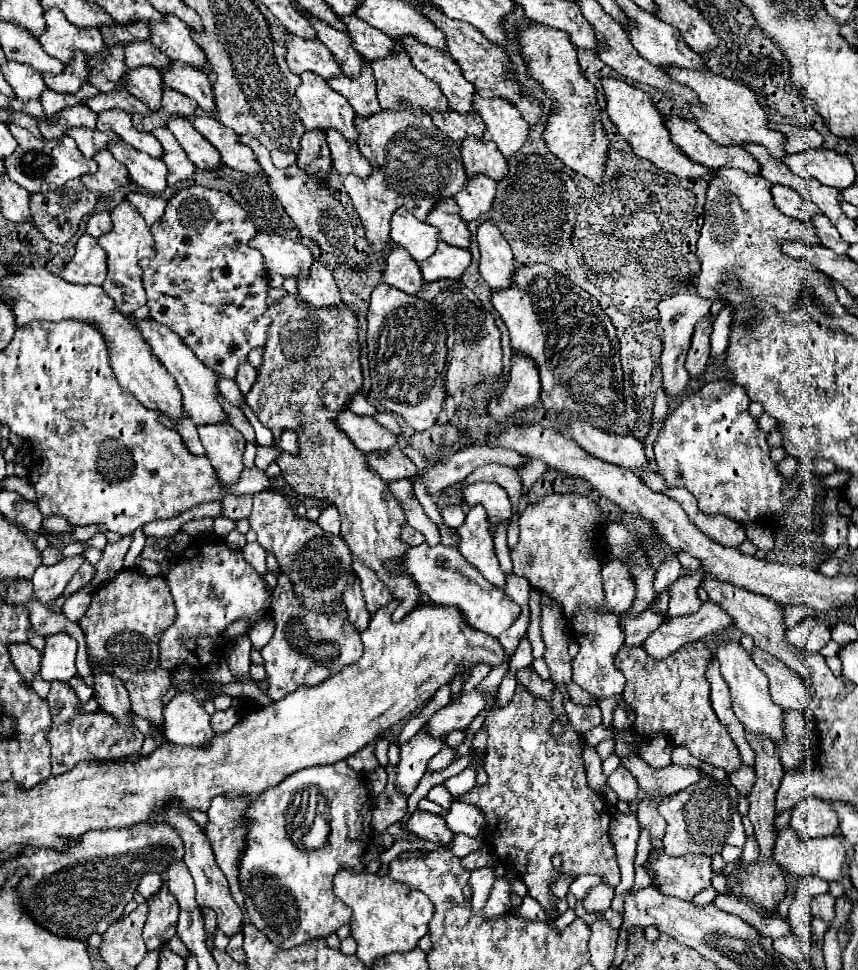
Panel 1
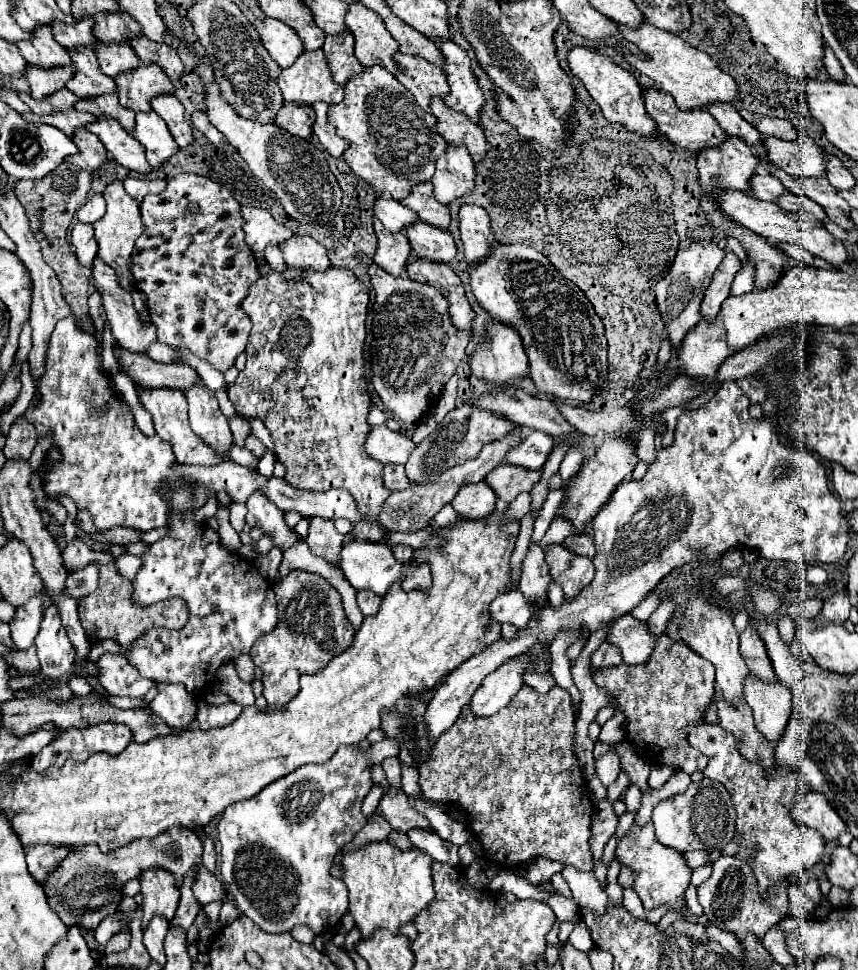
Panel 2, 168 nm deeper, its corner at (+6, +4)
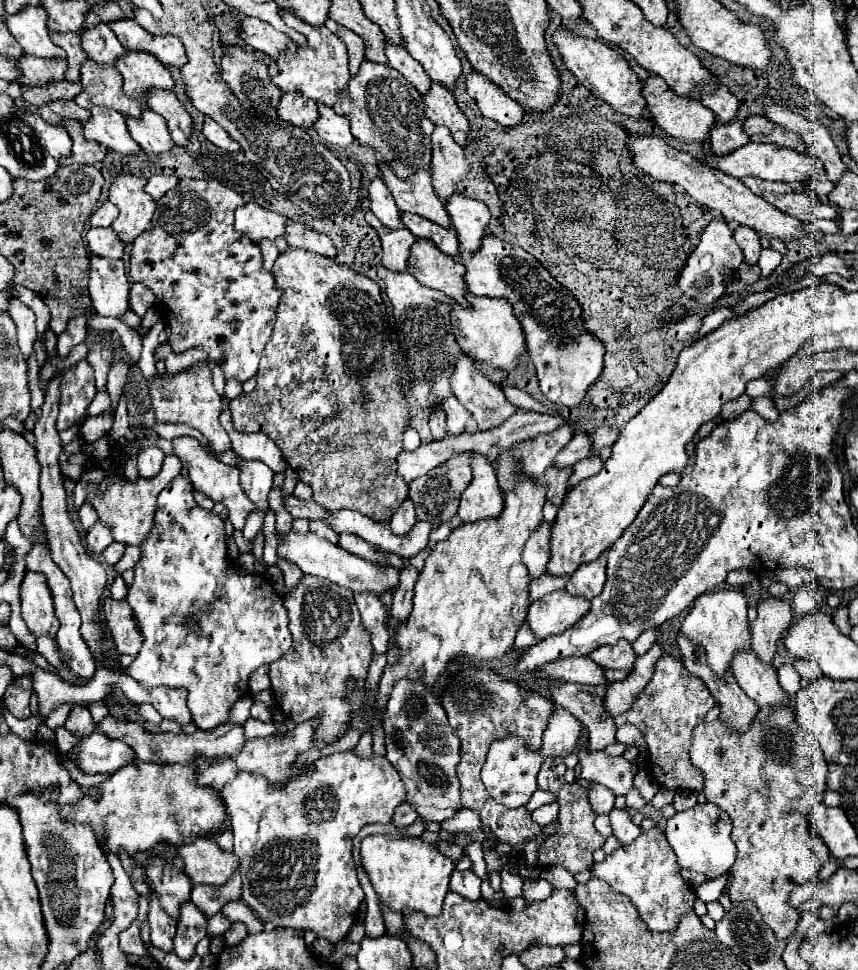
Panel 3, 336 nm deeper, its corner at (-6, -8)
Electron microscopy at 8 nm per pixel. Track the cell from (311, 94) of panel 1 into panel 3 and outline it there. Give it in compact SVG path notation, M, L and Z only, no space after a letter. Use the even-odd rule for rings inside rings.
M280 8L280 16L284 18L284 22L290 28L294 28L300 34L306 36L310 48L300 48L294 58L290 58L290 56L278 58L274 62L274 66L270 66L270 80L276 86L280 86L282 92L302 94L304 98L310 98L314 102L322 102L326 106L334 106L338 102L338 98L344 94L344 90L348 88L348 80L350 80L348 54L346 54L344 42L340 38L336 38L326 26L322 26L322 28L306 26L306 22L294 18L290 12L286 12L282 8Z

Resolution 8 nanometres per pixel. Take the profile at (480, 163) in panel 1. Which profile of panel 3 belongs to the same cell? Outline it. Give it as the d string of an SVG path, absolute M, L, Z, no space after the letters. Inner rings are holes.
M432 84L430 92L424 94L422 98L426 104L426 116L430 116L436 126L446 126L452 132L456 144L468 146L470 122L464 116L464 112L458 108L454 96L446 94L446 90L442 90L442 86Z

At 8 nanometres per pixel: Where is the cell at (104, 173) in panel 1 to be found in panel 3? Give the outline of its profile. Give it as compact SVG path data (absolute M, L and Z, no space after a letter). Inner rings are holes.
M66 122L66 128L68 128L68 134L70 134L74 146L72 146L72 156L70 158L62 158L62 166L86 164L86 166L96 166L98 168L102 164L102 160L106 158L106 152L98 144L88 142L84 138L82 124Z

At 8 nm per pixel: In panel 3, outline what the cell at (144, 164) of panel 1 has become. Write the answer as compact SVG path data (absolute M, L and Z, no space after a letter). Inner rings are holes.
M94 108L90 114L92 118L84 122L84 134L88 140L98 142L104 150L112 150L124 156L140 152L140 146L126 130L126 120L122 114L106 108Z

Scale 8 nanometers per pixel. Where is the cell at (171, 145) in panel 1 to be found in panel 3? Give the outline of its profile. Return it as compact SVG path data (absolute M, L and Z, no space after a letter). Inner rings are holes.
M150 108L142 110L140 120L126 118L126 126L130 136L146 154L162 154L174 148L174 140L170 138L166 120L160 114L154 114Z

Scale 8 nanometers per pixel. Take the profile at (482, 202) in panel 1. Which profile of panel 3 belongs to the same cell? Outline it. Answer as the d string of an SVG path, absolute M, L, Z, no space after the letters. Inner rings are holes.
M436 126L432 132L432 186L442 202L448 202L450 196L456 194L456 184L468 174L470 162L464 150L454 142L450 130L444 126Z

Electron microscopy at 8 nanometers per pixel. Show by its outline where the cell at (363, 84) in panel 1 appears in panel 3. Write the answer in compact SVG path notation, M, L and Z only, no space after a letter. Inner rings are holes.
M326 20L326 28L330 28L346 44L348 56L350 56L350 74L356 76L358 74L358 68L360 68L360 64L364 60L364 40L358 34L354 34L352 30L340 26L334 20Z

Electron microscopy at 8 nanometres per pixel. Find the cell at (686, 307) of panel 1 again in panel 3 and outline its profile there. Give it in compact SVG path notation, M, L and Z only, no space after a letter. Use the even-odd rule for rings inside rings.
M714 220L708 224L704 234L700 236L700 242L692 256L688 258L684 270L678 276L678 288L684 296L692 296L698 304L702 306L712 306L724 292L728 282L734 276L734 270L742 264L742 250L732 238L732 230L728 228L726 222Z

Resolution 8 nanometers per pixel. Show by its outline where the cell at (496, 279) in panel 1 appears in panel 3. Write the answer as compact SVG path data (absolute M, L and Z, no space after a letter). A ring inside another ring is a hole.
M454 194L454 198L450 198L450 202L446 204L446 210L450 214L452 226L458 232L458 240L462 248L466 248L472 254L478 252L490 224L488 206L478 200L470 200L460 194Z

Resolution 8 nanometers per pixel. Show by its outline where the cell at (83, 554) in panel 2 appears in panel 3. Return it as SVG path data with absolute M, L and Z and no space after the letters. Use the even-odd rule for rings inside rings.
M96 522L86 534L86 546L92 546L94 554L100 554L110 542L114 542L114 538L110 538L110 530L106 530L100 522Z

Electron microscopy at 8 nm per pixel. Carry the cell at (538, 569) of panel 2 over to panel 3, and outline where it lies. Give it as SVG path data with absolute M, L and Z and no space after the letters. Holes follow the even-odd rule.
M544 522L532 534L532 538L526 542L522 558L524 558L524 564L528 566L532 578L546 574L546 566L550 560L550 526L548 526L548 522Z

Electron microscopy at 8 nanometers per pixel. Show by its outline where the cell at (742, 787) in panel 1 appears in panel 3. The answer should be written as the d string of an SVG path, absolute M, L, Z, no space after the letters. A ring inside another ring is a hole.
M782 706L760 710L746 734L734 734L718 720L702 722L694 730L690 760L704 772L704 794L708 802L716 802L722 810L726 810L734 824L734 842L738 854L732 866L734 882L730 886L730 900L756 902L758 910L764 914L764 922L778 938L792 936L800 914L794 906L790 906L788 894L796 886L806 884L830 860L828 846L816 834L810 834L808 828L808 814L816 804L822 802L826 790L824 780L828 768L820 744L814 738L806 738L806 734L794 722L794 710L790 706Z

